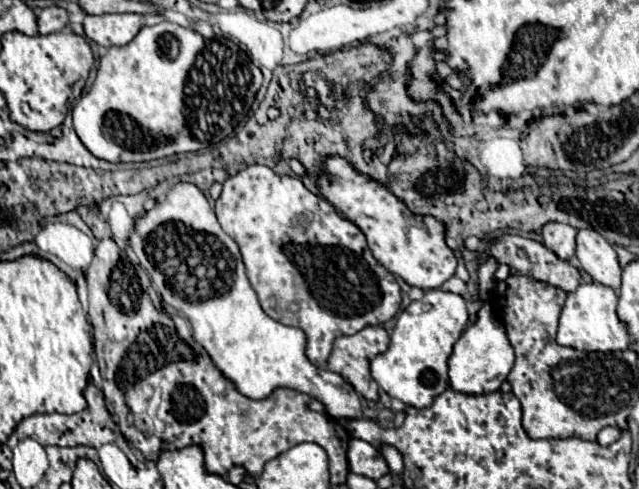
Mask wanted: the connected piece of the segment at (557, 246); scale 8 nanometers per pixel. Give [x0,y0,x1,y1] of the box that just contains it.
[543,223,575,261]

